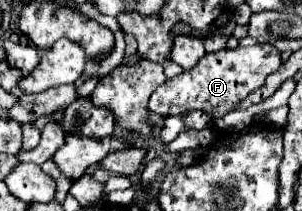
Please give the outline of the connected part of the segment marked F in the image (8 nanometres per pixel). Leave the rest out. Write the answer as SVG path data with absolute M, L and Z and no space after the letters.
M257 43L253 47L237 47L237 49L223 49L223 51L217 51L217 53L207 53L203 59L199 59L199 63L193 69L183 71L179 77L167 79L151 95L149 109L157 115L179 115L187 109L201 109L201 111L207 111L213 119L223 117L225 113L233 111L233 107L243 97L247 97L247 93L251 93L251 89L257 89L259 85L263 85L265 77L269 73L275 73L275 69L279 69L279 65L281 65L281 51L277 47L269 45L269 43Z

